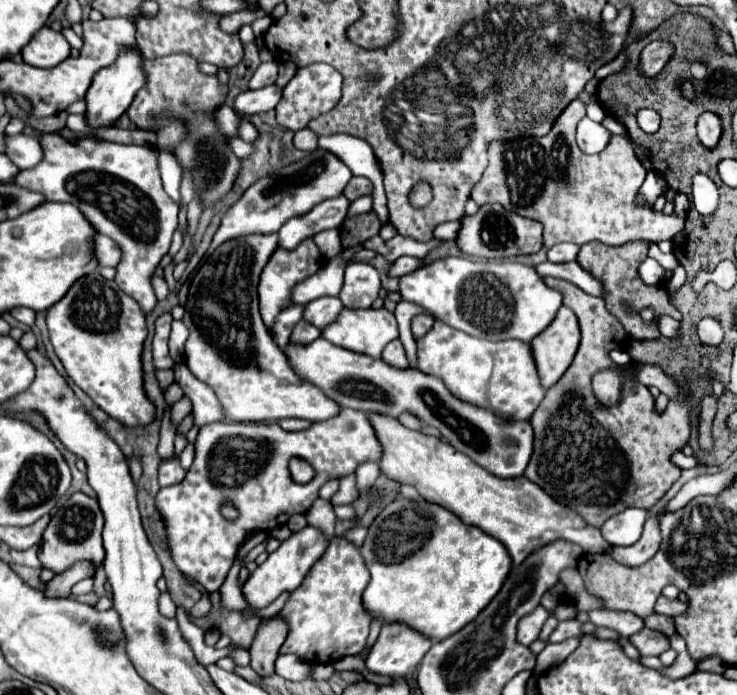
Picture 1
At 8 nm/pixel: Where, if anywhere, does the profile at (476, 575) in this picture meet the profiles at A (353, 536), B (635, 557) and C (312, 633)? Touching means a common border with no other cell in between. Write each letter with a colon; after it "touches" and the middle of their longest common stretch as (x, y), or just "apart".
A: touches (364, 538)
B: apart
C: touches (367, 583)

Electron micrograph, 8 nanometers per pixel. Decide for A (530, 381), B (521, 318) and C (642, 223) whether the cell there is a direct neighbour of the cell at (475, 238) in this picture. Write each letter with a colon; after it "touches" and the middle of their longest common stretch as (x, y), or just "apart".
A: apart
B: touches (484, 259)
C: touches (519, 216)

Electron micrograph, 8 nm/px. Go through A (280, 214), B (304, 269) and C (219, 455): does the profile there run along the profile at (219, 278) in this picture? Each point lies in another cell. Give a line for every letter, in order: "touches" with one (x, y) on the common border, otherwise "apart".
A: touches (245, 234)
B: touches (257, 291)
C: touches (251, 421)

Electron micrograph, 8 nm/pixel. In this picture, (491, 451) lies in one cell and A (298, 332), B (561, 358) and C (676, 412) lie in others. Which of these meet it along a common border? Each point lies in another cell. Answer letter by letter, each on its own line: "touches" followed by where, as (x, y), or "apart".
A: touches (303, 345)
B: apart
C: touches (533, 446)

